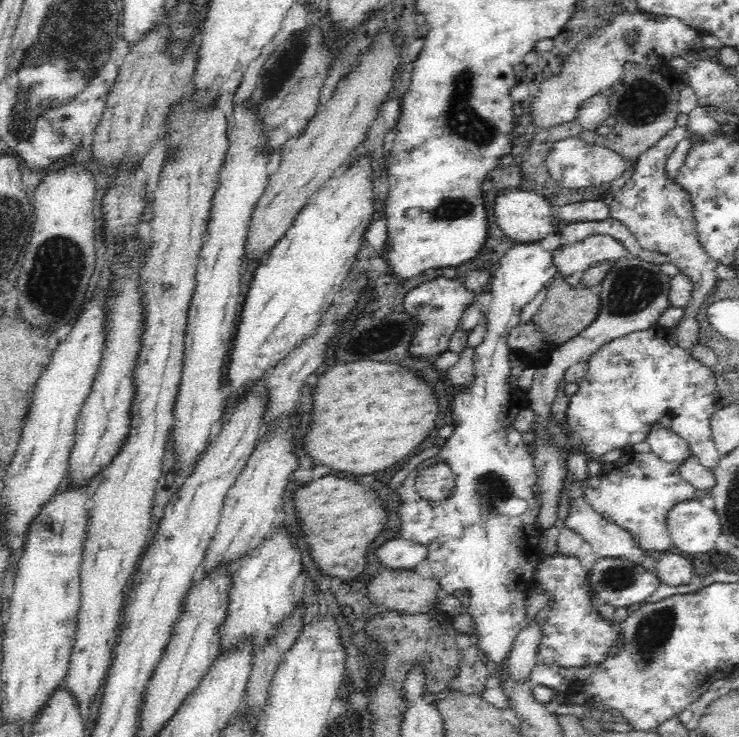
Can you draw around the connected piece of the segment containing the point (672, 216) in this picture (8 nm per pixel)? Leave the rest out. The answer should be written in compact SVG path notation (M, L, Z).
M674 127L668 131L656 146L646 150L634 164L634 174L622 185L622 188L611 196L610 217L624 222L636 236L638 245L645 250L660 252L667 257L667 262L674 264L682 274L692 278L695 289L693 300L684 307L685 314L673 329L676 341L685 349L698 346L699 323L696 320L701 305L719 280L717 267L721 264L711 258L705 244L701 244L701 234L696 229L696 205L692 193L684 189L674 175L668 175L666 164L676 145L686 140L683 127Z

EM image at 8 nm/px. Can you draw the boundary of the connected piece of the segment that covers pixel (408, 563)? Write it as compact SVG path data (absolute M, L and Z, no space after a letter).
M396 537L388 540L382 548L375 552L378 562L384 568L409 569L424 562L430 554L430 548L424 543Z

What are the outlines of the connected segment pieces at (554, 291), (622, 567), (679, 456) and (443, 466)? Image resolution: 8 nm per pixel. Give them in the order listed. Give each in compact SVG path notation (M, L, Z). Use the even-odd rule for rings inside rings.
M556 275L547 288L546 299L540 306L537 314L532 317L532 321L548 333L548 337L559 345L572 340L586 330L598 319L601 312L601 298L598 289L593 287L574 288L568 284L568 278L562 275Z
M610 557L593 559L590 580L588 581L594 587L594 592L591 593L594 605L607 604L614 606L614 608L634 608L638 603L644 603L649 596L652 596L658 590L658 586L661 583L660 577L656 573L650 573L635 564L624 562L619 558Z
M654 424L654 427L650 428L646 441L650 445L650 450L666 462L680 465L692 458L696 460L688 441L663 426Z
M445 462L424 468L415 480L415 489L426 501L450 498L455 489L455 476Z

